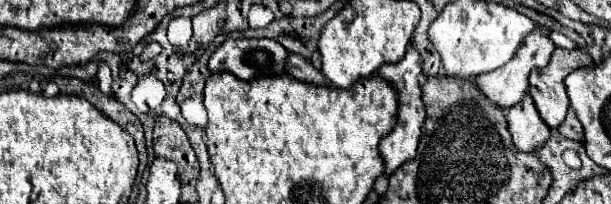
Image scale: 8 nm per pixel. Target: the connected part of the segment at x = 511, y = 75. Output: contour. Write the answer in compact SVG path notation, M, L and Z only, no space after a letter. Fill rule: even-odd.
M539 26L539 32L533 32L531 36L527 36L527 44L523 44L523 48L519 48L519 52L513 56L513 60L509 60L503 68L497 68L493 72L485 72L483 76L477 76L477 88L481 90L481 94L491 100L493 104L497 104L501 110L509 110L515 104L519 104L527 94L529 94L529 72L533 66L545 66L551 52L555 50L553 42L547 38L549 30Z

